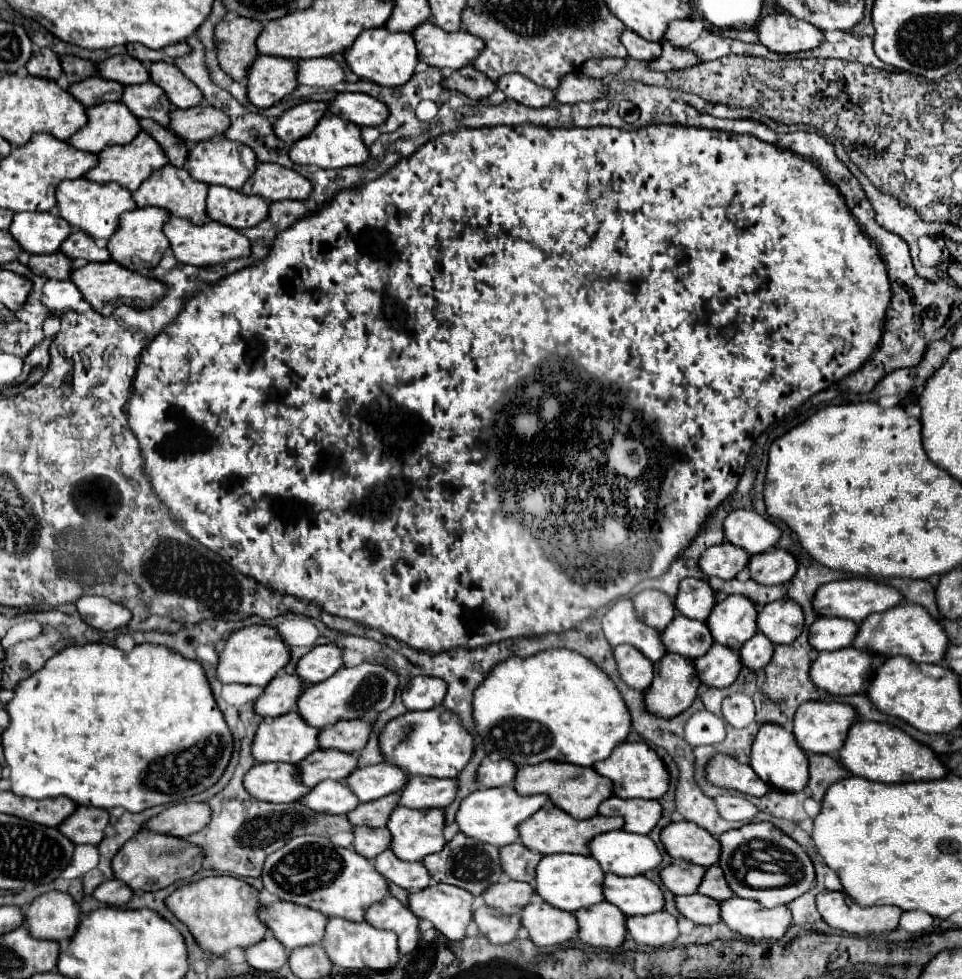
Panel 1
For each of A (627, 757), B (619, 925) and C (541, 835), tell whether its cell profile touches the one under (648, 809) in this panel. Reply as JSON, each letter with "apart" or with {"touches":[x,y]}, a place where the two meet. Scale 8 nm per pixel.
{"A":{"touches":[634,798]},"B":"apart","C":{"touches":[615,815]}}

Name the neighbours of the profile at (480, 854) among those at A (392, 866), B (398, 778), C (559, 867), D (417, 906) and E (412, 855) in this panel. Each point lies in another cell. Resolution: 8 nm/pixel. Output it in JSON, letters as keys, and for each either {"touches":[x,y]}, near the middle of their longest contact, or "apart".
{"A":{"touches":[427,870]},"B":"apart","C":"apart","D":{"touches":[454,885]},"E":{"touches":[435,852]}}

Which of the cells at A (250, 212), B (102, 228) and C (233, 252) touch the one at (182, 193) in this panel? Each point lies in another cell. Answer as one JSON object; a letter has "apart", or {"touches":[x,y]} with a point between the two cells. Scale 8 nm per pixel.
{"A":{"touches":[205,203]},"B":{"touches":[133,200]},"C":{"touches":[189,222]}}

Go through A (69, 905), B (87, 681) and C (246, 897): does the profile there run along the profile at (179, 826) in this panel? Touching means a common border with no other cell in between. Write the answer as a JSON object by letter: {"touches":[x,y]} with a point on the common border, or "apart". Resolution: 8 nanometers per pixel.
{"A":"apart","B":{"touches":[178,802]},"C":"apart"}

